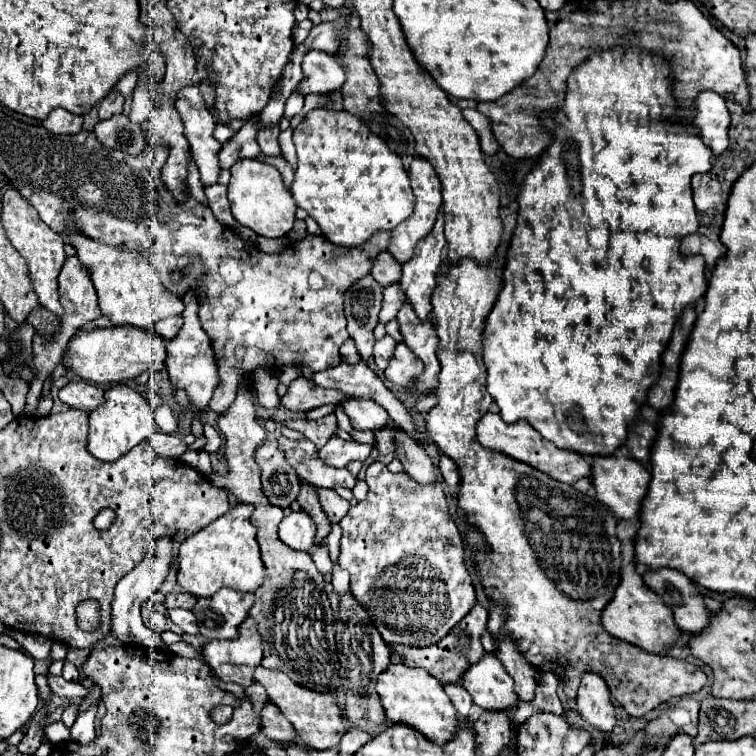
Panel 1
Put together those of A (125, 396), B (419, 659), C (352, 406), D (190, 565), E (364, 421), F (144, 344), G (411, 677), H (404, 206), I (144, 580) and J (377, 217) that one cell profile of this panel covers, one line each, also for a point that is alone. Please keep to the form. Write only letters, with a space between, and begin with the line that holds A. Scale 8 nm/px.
A
B
C E
D
F
G
H J
I

